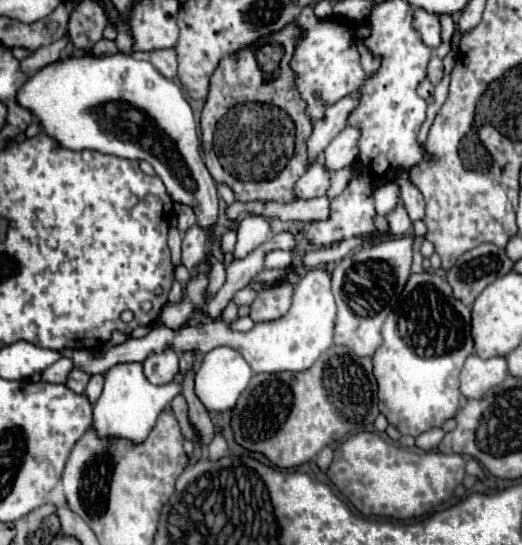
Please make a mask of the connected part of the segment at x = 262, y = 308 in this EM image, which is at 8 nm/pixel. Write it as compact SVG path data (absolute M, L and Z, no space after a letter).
M277 283L265 293L259 293L257 299L251 303L251 313L249 317L257 321L273 321L283 317L289 311L293 297L293 285L291 283Z

